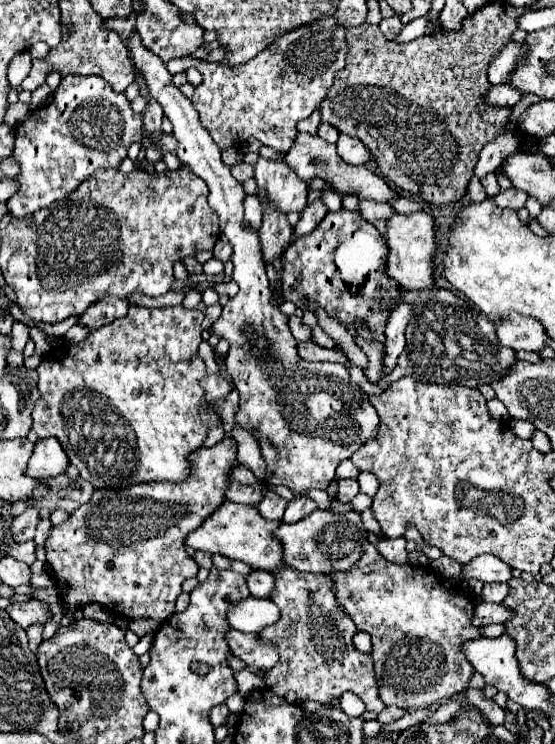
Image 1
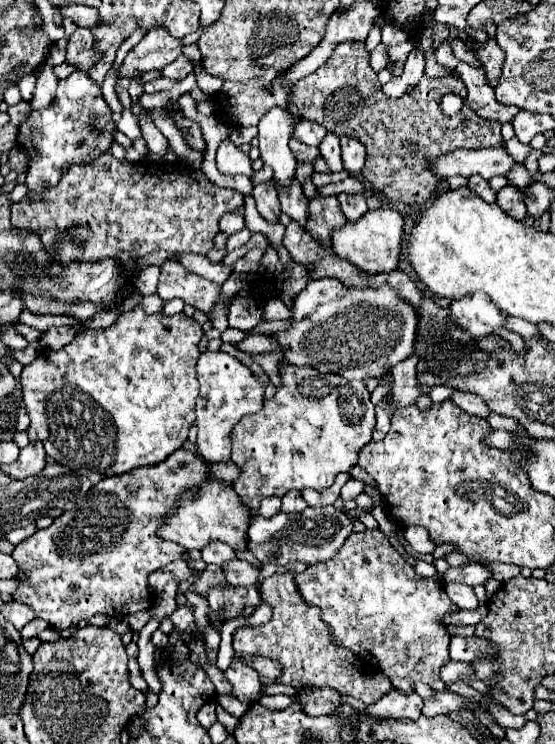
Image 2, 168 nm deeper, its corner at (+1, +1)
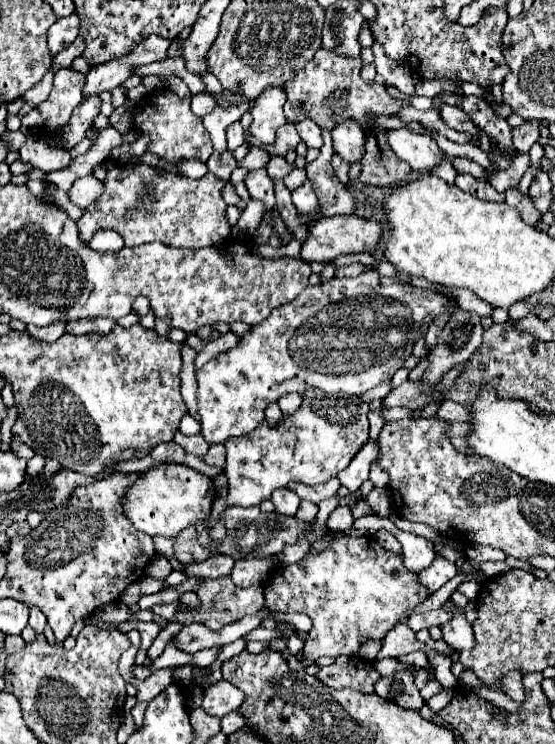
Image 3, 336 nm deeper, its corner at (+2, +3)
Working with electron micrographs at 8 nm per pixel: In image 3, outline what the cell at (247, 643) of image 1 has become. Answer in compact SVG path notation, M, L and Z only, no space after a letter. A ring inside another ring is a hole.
M219 680L211 688L205 690L205 698L203 698L201 708L211 716L223 718L231 710L239 708L241 702L243 702L241 690L237 690L237 686L233 686L231 682Z

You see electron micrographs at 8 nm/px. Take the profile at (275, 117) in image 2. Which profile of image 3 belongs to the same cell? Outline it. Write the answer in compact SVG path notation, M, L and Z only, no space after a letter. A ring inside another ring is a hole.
M277 86L267 88L257 98L257 104L251 108L253 122L249 130L253 138L265 146L273 146L273 142L277 140L277 130L289 122L283 114L283 104L285 104L285 90Z

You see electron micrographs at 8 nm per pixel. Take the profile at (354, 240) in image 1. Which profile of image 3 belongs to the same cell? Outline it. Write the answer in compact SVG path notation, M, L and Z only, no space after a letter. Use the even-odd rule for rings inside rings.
M309 180L301 188L293 190L293 204L299 210L299 214L313 218L313 222L321 218L321 212L317 210L317 196L315 196Z

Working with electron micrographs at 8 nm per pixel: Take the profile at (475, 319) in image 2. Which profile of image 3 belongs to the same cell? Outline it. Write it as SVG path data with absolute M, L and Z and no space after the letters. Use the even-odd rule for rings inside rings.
M375 270L355 278L335 276L317 286L307 286L293 302L279 306L267 320L241 336L239 346L219 354L197 370L197 412L203 420L203 438L209 444L221 444L231 436L249 434L263 422L267 404L277 402L287 392L303 394L305 388L317 386L327 394L363 394L383 382L389 384L393 374L411 356L415 342L425 336L427 326L445 310L459 310L455 296L413 288L397 278L383 278Z

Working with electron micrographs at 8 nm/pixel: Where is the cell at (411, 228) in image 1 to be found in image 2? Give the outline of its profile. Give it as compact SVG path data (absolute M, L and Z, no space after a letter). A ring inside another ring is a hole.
M368 210L360 220L346 222L342 228L332 232L332 250L338 258L348 260L368 274L396 270L402 242L402 226L404 218L396 210Z

